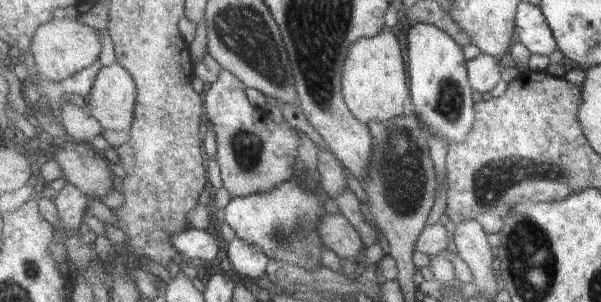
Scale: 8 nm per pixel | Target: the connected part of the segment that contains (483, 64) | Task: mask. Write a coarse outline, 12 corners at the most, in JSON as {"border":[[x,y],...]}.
{"border":[[482,52],[466,65],[471,86],[485,94],[515,66],[510,53]]}

